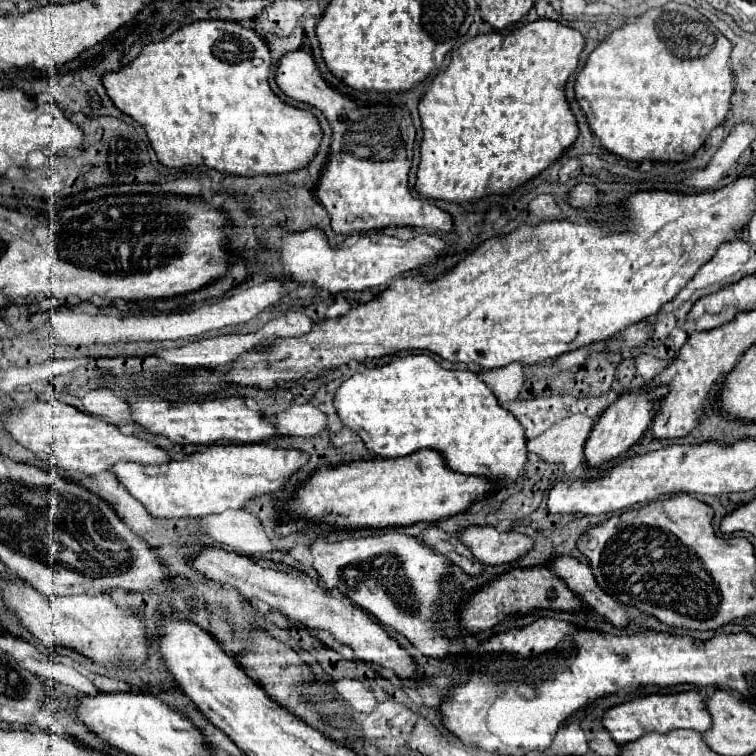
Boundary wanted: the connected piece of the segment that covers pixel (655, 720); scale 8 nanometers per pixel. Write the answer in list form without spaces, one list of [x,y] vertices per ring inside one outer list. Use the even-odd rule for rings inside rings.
[[[698,691],[688,693],[676,693],[676,695],[646,695],[636,697],[630,703],[616,705],[604,713],[602,719],[604,727],[612,735],[612,739],[624,747],[628,743],[638,741],[642,735],[656,731],[656,733],[670,733],[674,729],[694,729],[694,731],[708,731],[712,725],[710,713],[706,709],[706,697],[702,697]]]

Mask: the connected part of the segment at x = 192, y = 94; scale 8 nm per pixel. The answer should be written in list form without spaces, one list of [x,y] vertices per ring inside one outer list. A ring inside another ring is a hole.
[[[200,19],[164,41],[144,45],[132,63],[104,73],[102,83],[112,103],[146,129],[166,167],[208,165],[254,177],[306,167],[322,141],[318,119],[280,101],[268,85],[268,71],[270,51],[254,29]]]

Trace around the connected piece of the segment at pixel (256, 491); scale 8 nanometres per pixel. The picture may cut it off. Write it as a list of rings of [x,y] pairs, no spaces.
[[[212,445],[204,451],[192,453],[188,459],[174,459],[164,465],[140,465],[140,463],[116,463],[112,473],[128,493],[138,499],[154,517],[164,519],[188,519],[208,513],[222,513],[226,509],[242,509],[244,503],[256,495],[272,495],[282,489],[282,479],[288,479],[298,467],[308,461],[306,453],[296,449],[276,449],[270,445]]]

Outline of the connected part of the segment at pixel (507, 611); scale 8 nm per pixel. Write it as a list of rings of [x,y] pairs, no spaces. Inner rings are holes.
[[[532,567],[532,569],[514,569],[510,573],[500,575],[488,587],[474,593],[474,597],[464,605],[460,613],[460,623],[468,631],[486,631],[494,625],[500,625],[508,617],[520,613],[532,613],[536,609],[552,609],[552,611],[586,611],[588,605],[568,589],[568,585],[554,575],[546,567]]]

